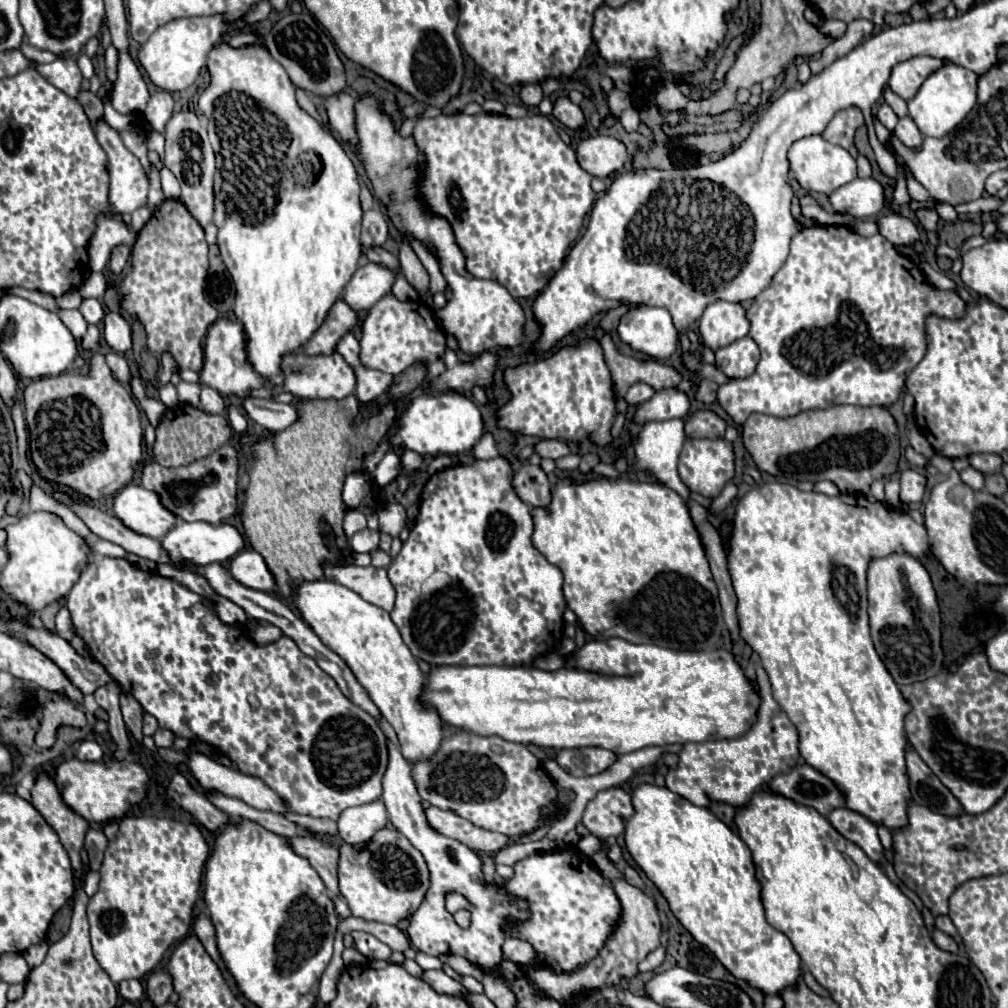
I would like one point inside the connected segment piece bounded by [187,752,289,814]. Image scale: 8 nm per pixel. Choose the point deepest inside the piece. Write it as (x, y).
(215, 777)

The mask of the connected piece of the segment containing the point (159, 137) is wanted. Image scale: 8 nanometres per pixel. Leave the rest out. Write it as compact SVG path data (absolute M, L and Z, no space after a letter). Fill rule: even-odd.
M153 132L153 134L151 134L151 138L147 140L147 144L149 144L149 150L155 150L155 152L161 156L161 160L163 160L163 152L165 152L165 148L163 148L163 144L165 144L163 134Z

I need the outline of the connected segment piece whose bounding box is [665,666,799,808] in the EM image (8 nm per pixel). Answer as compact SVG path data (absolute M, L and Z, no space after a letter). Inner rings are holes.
M757 666L755 670L763 702L757 710L757 722L753 724L753 728L737 740L707 740L699 744L683 744L679 752L679 766L671 768L665 776L667 788L671 788L671 792L679 792L679 796L695 806L703 806L705 796L713 802L725 802L733 808L745 808L763 784L797 764L797 728L775 702L767 672L761 666Z

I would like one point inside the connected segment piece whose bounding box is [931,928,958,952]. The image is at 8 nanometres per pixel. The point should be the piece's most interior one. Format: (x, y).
(944, 941)

